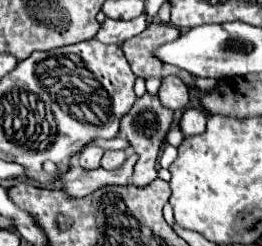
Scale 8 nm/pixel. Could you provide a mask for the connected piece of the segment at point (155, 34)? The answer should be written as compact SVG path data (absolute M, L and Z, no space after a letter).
M147 24L147 28L129 38L125 44L121 44L121 50L125 58L131 64L131 70L139 78L165 78L165 76L179 76L189 88L195 88L193 74L185 74L185 70L177 70L177 66L165 66L165 62L157 62L153 58L153 50L157 46L163 46L165 42L173 42L181 36L179 28L173 24Z

